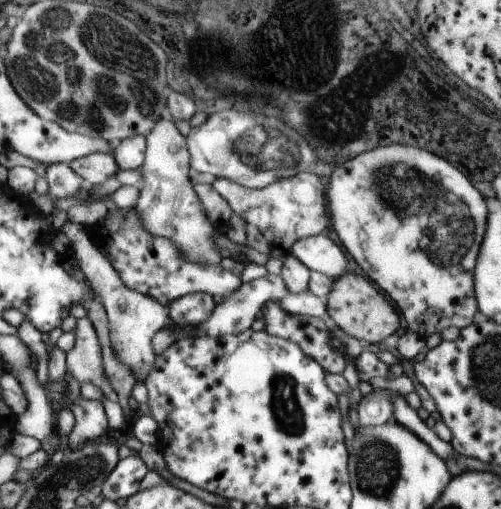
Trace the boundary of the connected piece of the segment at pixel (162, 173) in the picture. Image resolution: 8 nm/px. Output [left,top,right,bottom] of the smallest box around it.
[134,118,225,264]

